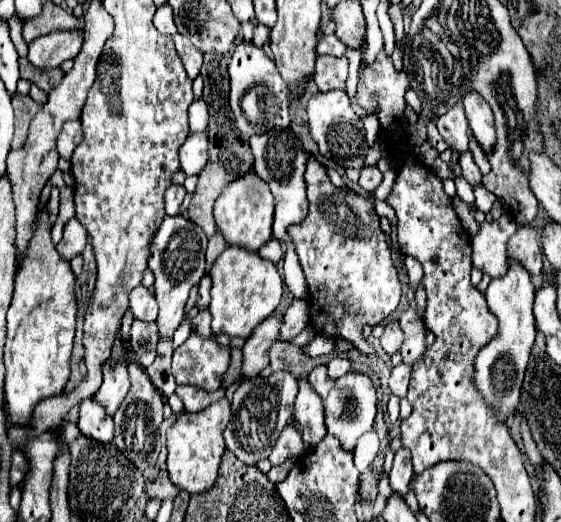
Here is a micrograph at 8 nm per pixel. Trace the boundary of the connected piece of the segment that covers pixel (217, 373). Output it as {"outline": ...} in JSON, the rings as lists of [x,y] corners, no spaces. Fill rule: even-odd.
{"outline":[[[195,332],[173,354],[173,378],[177,384],[191,384],[205,392],[221,388],[229,368],[231,350],[219,346],[215,338],[201,338]]]}

